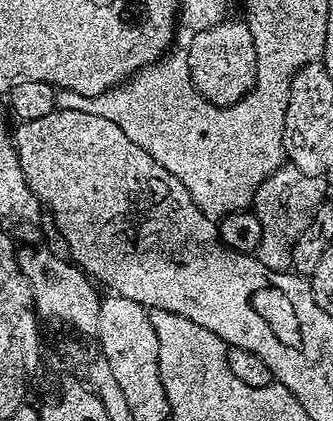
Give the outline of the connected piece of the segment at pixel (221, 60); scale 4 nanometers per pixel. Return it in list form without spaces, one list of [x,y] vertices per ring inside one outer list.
[[[228,17],[208,29],[197,32],[190,43],[190,48],[184,51],[188,65],[190,66],[190,76],[194,82],[194,88],[208,100],[215,103],[217,107],[231,107],[233,103],[240,100],[254,88],[254,78],[256,77],[256,45],[252,41],[250,26],[246,24],[245,18]]]

